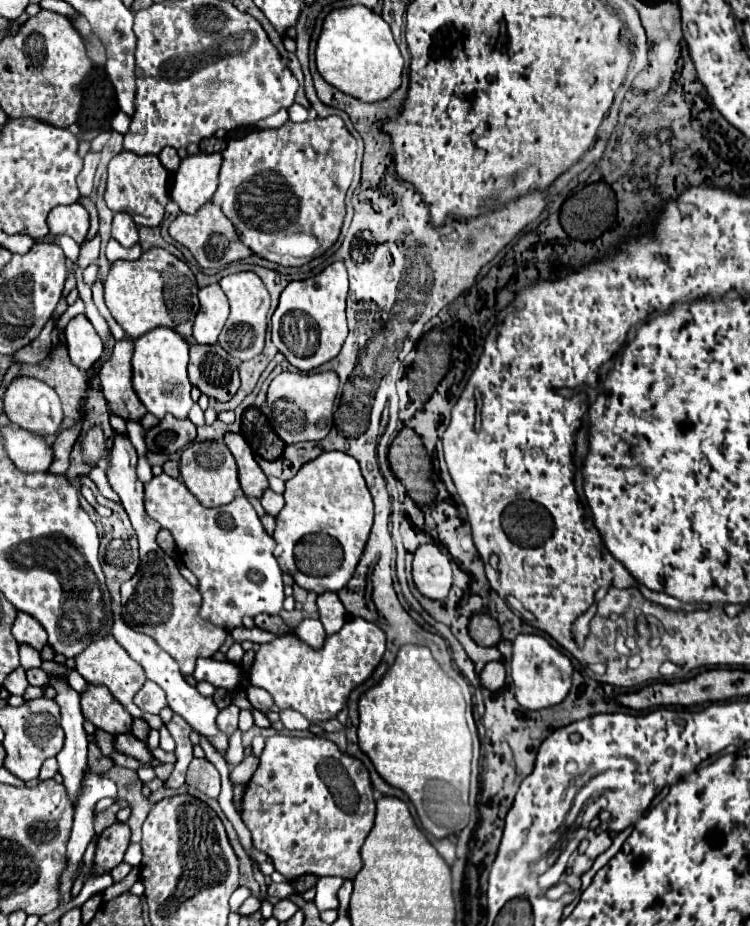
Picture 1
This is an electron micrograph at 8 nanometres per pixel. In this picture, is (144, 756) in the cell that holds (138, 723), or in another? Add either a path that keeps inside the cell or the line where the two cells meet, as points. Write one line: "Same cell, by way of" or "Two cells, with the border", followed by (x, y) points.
Two cells, with the border (130, 732), (139, 740), (147, 743)

